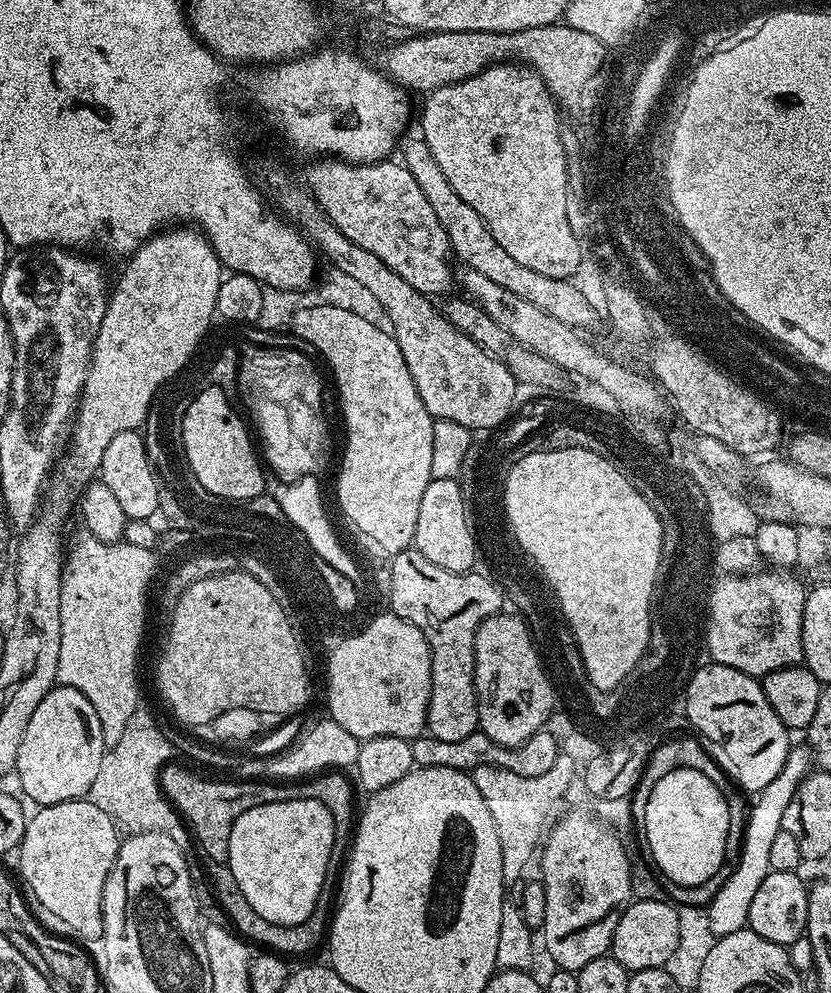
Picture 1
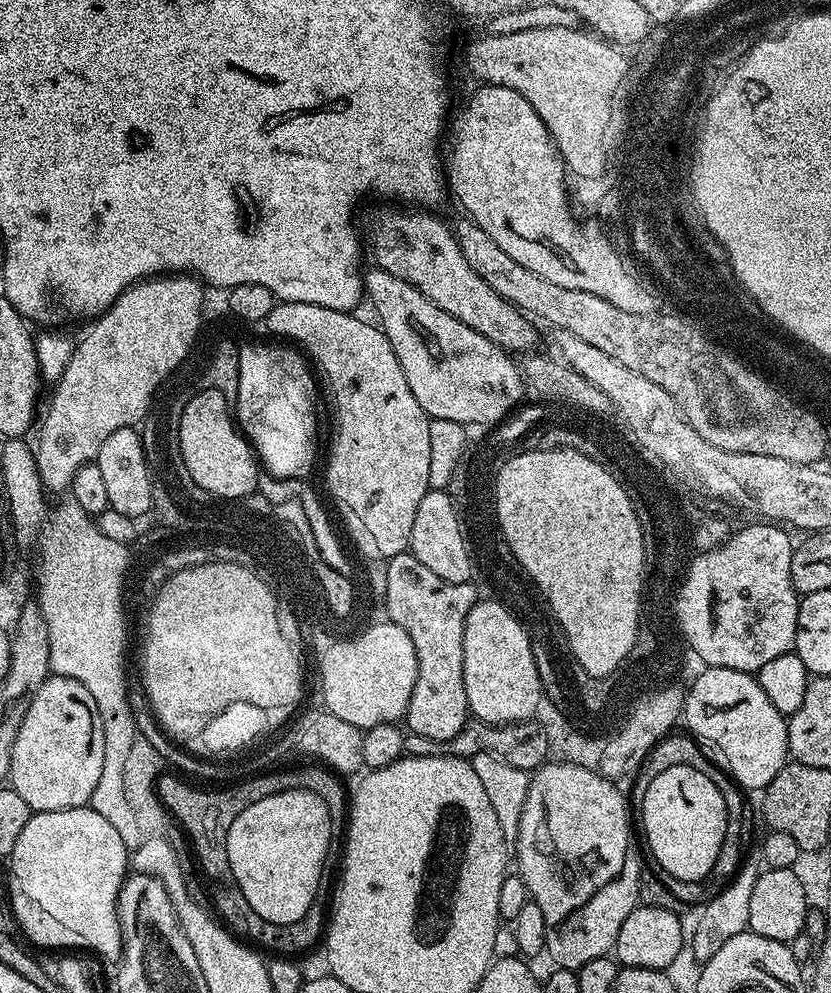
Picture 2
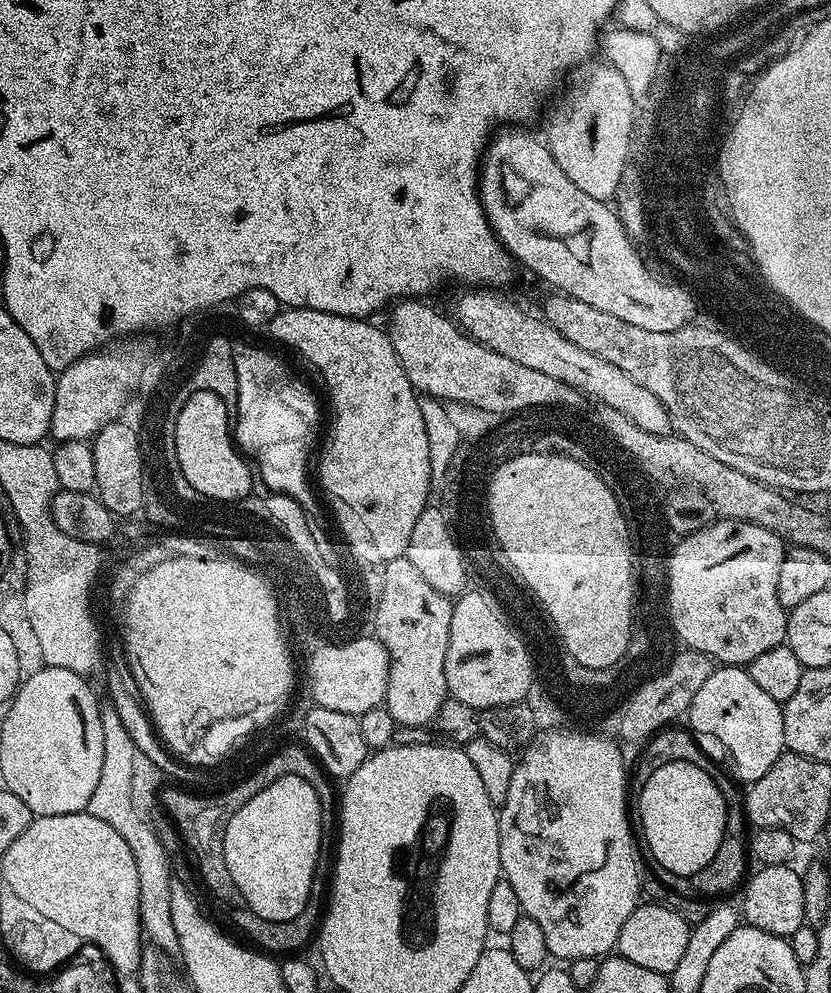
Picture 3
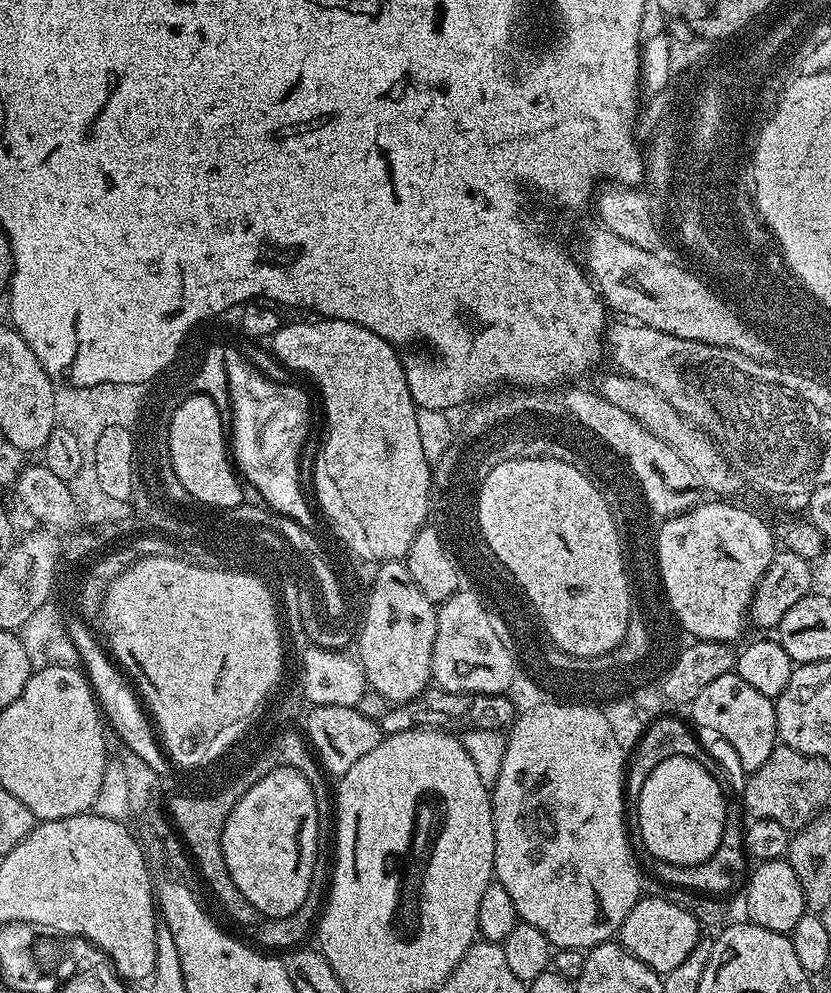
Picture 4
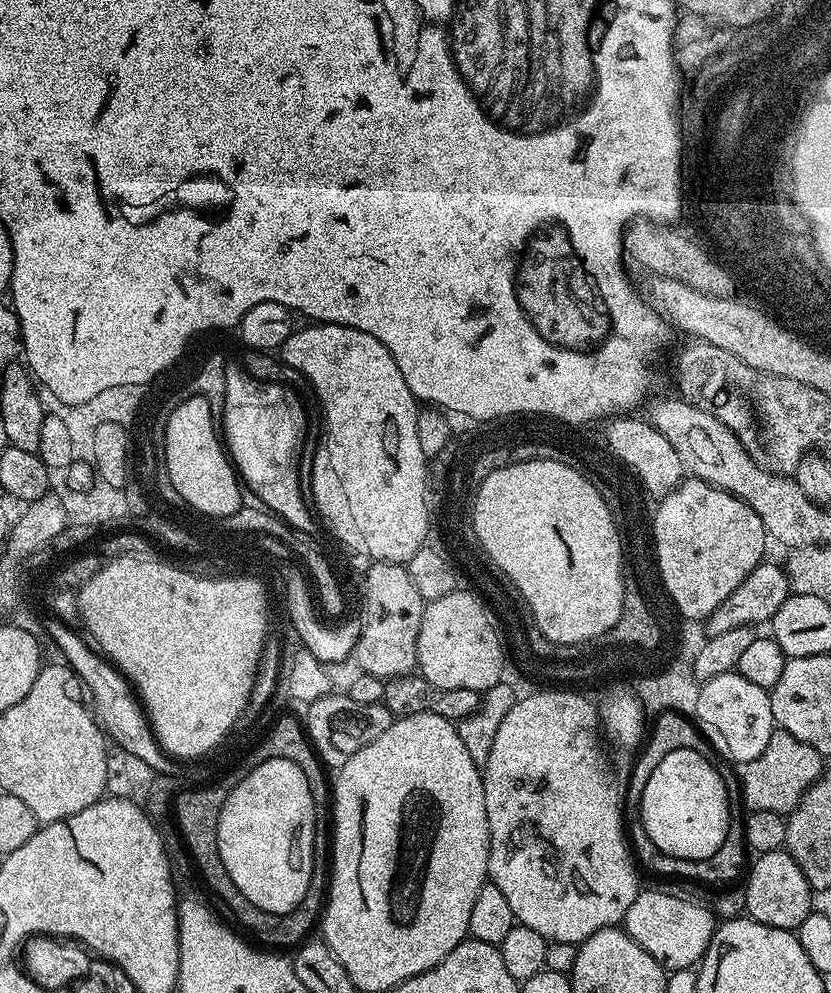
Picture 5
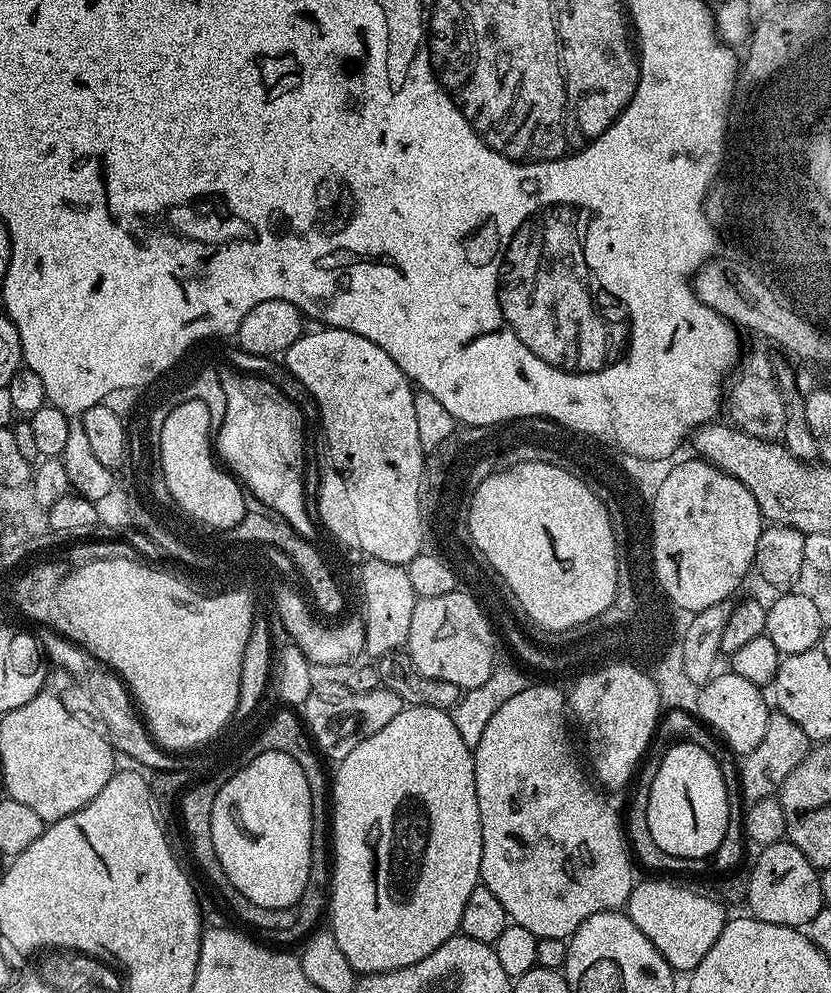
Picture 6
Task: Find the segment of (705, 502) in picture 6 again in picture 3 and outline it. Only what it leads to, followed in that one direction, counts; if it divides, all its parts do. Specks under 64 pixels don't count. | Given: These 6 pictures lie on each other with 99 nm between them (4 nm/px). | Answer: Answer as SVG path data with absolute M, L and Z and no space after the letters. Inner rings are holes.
M716 518L680 545L672 561L672 612L681 645L698 650L724 666L747 666L758 654L774 650L788 635L788 612L778 598L778 570L786 555L786 544L762 526Z

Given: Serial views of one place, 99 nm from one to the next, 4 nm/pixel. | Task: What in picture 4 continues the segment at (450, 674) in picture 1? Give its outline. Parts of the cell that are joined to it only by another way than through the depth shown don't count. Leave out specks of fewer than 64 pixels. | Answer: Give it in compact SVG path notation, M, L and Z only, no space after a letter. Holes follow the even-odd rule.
M398 560L383 561L379 565L379 573L380 578L369 609L368 625L364 630L362 642L358 645L358 659L364 669L367 687L371 691L382 694L382 698L386 698L393 705L416 702L433 683L432 655L438 608L433 600L422 594L422 590L418 590L418 582L410 578L407 563Z

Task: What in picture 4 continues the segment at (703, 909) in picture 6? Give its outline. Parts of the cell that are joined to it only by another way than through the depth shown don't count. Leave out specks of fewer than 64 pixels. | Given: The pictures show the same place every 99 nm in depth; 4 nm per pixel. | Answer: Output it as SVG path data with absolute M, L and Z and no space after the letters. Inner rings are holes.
M644 896L636 901L618 933L619 943L634 958L661 974L674 970L702 938L702 927L694 914L660 896Z

